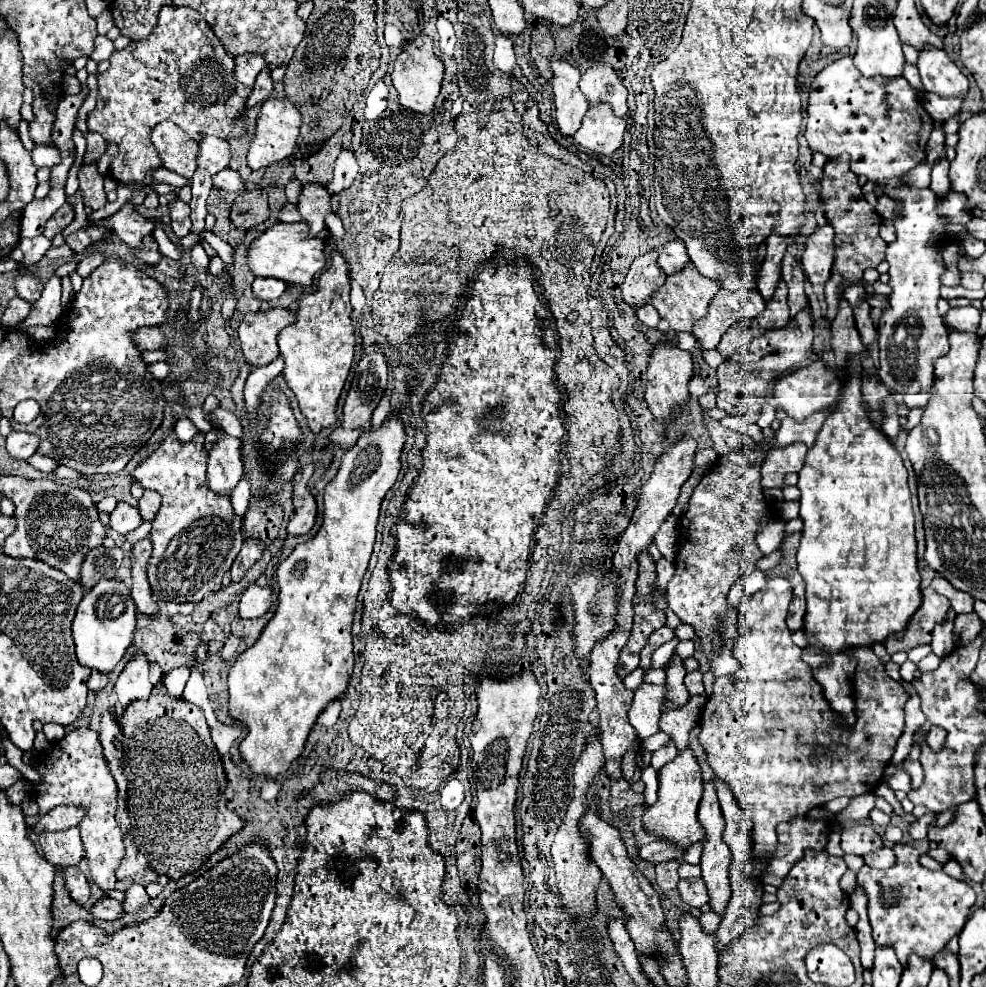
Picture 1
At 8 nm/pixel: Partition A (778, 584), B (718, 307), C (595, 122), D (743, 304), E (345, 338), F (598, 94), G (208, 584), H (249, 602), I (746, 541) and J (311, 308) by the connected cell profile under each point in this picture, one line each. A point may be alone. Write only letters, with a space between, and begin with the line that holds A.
A
B D
C
E J
F
G
H
I

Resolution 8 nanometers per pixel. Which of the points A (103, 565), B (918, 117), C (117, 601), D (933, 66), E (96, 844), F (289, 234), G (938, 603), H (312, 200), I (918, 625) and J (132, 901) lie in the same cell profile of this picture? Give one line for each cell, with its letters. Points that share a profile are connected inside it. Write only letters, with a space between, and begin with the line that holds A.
A
B
C
D
E
F
G I
H
J

